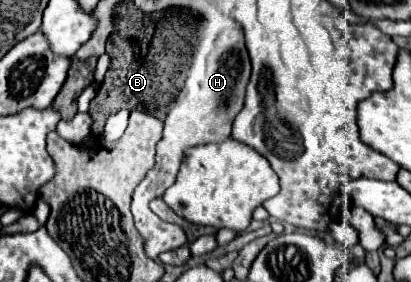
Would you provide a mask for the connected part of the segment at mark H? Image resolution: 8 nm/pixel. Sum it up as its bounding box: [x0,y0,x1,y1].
[132,29,250,259]

